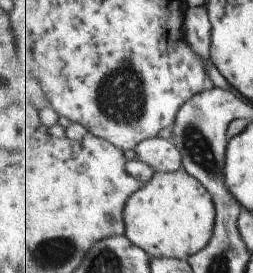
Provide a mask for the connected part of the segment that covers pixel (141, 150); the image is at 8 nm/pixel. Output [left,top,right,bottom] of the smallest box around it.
[135,137,183,173]

